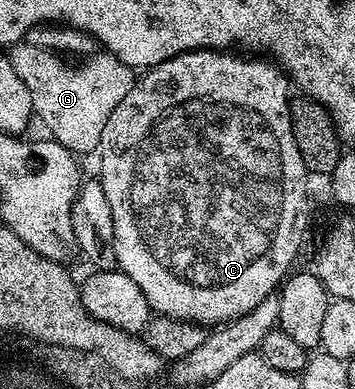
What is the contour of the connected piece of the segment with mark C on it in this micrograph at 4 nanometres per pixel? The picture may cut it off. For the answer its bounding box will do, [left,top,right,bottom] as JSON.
[100,49,310,327]

